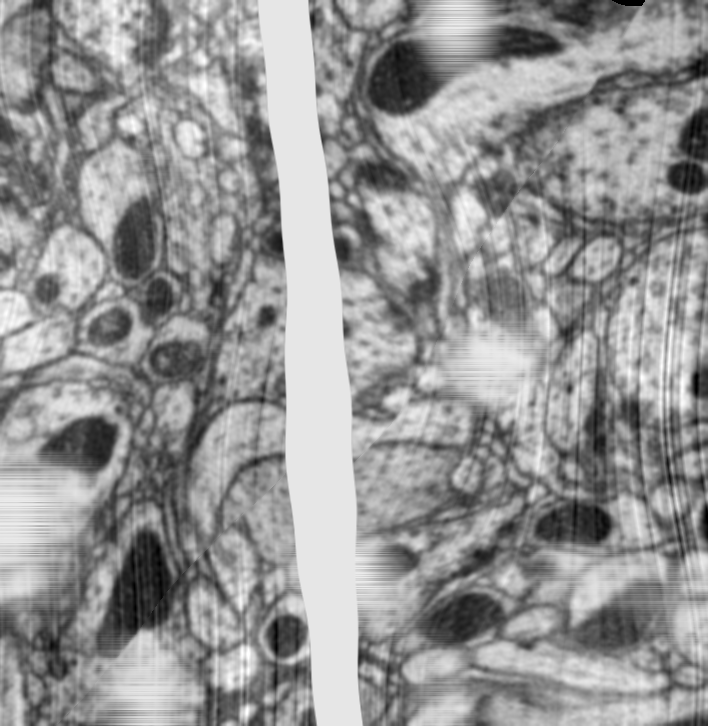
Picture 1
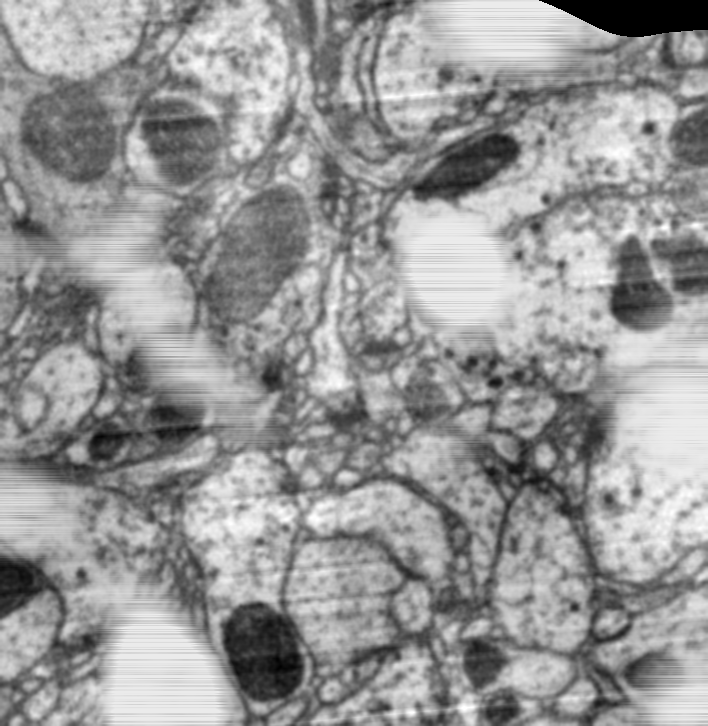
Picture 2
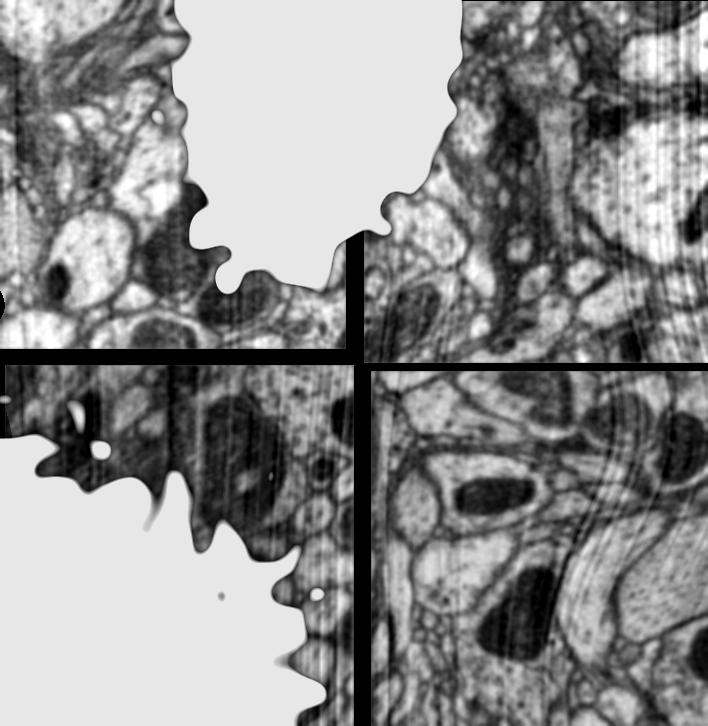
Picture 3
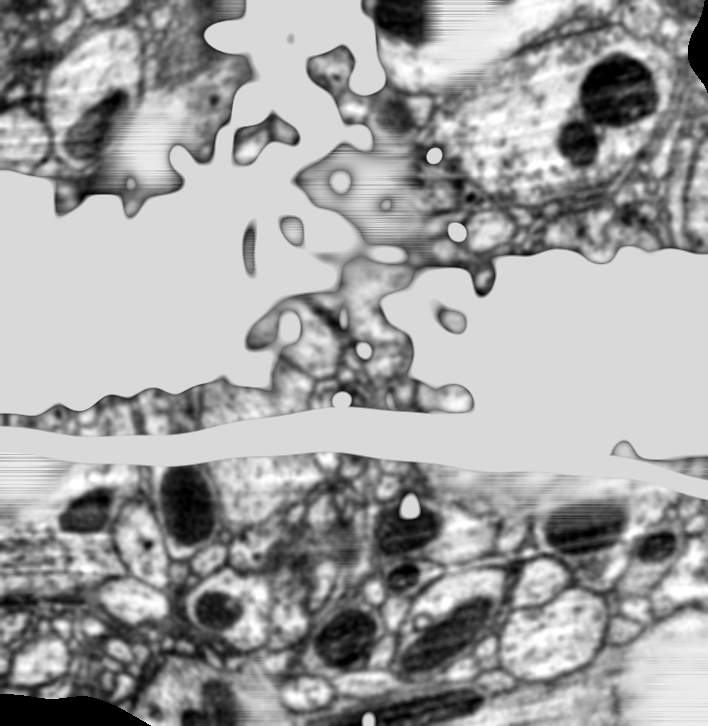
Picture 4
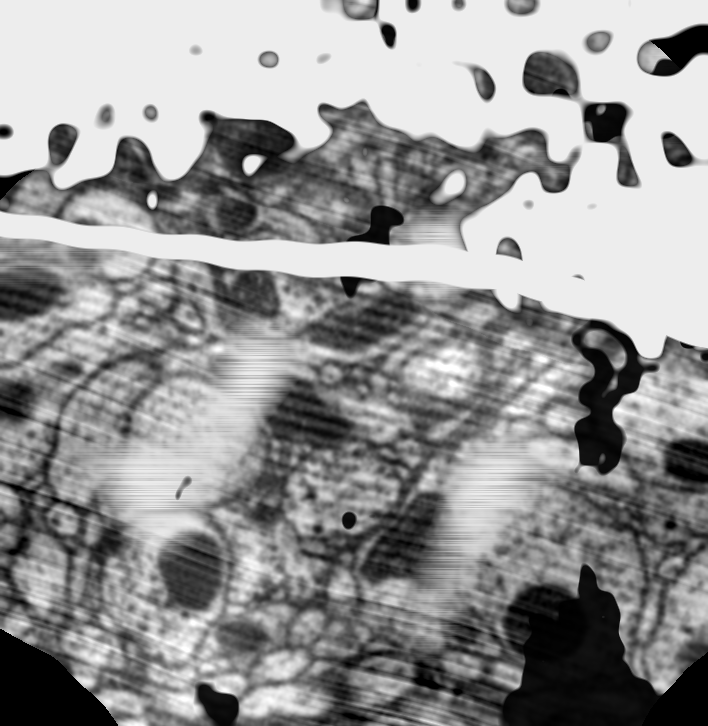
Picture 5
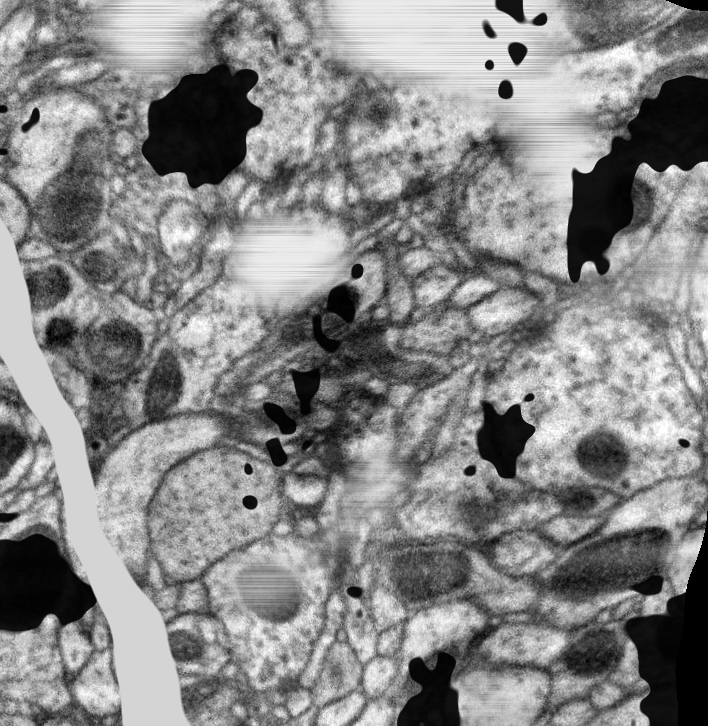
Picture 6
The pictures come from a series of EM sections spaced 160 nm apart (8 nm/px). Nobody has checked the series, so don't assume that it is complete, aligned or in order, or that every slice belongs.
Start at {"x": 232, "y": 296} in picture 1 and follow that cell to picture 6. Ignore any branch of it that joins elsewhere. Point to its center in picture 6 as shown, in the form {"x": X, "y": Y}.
{"x": 210, "y": 269}

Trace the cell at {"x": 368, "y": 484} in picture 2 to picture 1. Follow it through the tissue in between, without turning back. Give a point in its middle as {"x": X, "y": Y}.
{"x": 242, "y": 432}

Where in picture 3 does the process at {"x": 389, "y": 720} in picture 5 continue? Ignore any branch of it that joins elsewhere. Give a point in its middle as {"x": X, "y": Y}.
{"x": 324, "y": 613}

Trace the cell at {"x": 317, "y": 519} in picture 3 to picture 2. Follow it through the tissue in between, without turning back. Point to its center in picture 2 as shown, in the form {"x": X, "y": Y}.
{"x": 574, "y": 703}

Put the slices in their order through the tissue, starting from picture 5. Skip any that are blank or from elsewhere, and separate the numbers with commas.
5, 3, 6, 1, 4, 2

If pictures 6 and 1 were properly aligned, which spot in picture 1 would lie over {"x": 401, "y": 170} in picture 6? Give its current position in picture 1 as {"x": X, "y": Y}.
{"x": 449, "y": 136}

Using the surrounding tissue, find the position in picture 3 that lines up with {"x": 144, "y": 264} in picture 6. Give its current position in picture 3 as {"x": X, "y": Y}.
{"x": 259, "y": 301}

